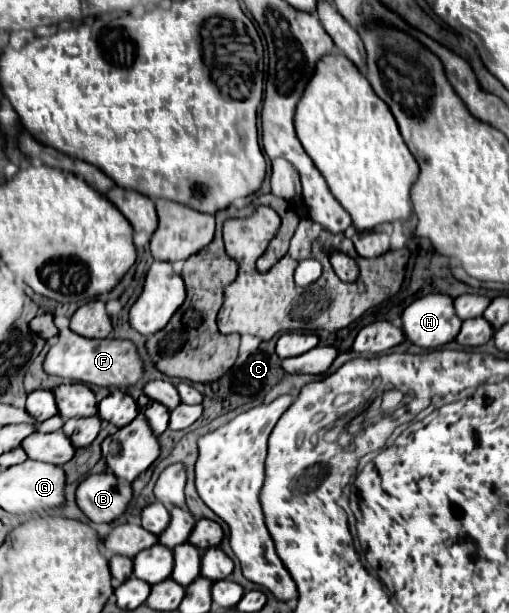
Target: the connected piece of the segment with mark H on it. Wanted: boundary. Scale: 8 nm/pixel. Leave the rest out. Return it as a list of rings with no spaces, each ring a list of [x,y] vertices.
[[[427,294],[405,308],[401,330],[409,342],[421,348],[441,348],[455,340],[461,320],[453,314],[453,298],[445,294]]]

